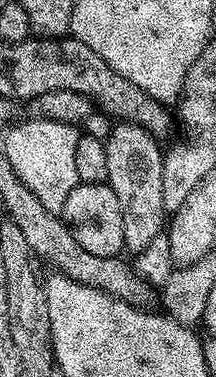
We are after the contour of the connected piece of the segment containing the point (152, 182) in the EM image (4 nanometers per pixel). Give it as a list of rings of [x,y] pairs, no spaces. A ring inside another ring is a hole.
[[[136,123],[114,124],[111,136],[106,136],[109,177],[107,186],[117,193],[121,205],[121,229],[125,232],[124,248],[134,253],[145,249],[153,237],[164,234],[165,212],[161,197],[161,169],[163,168],[164,148],[159,148],[160,140],[149,134]],[[164,218],[164,219],[163,219]]]

